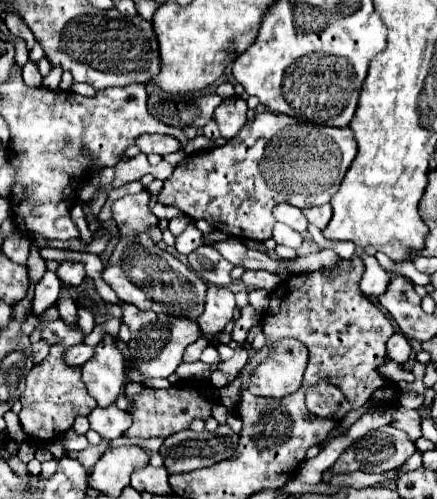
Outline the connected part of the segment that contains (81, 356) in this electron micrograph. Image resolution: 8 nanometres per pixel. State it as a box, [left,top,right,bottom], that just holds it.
[64,345,94,365]

